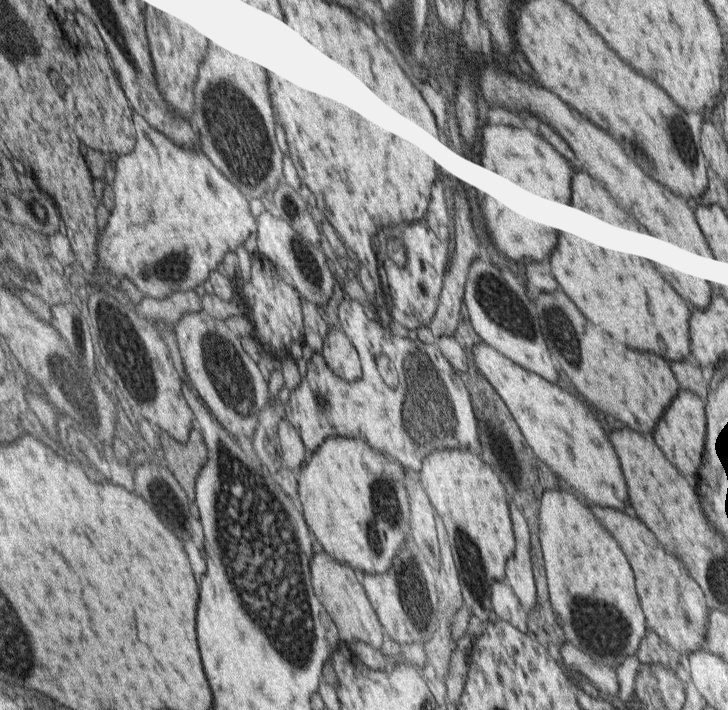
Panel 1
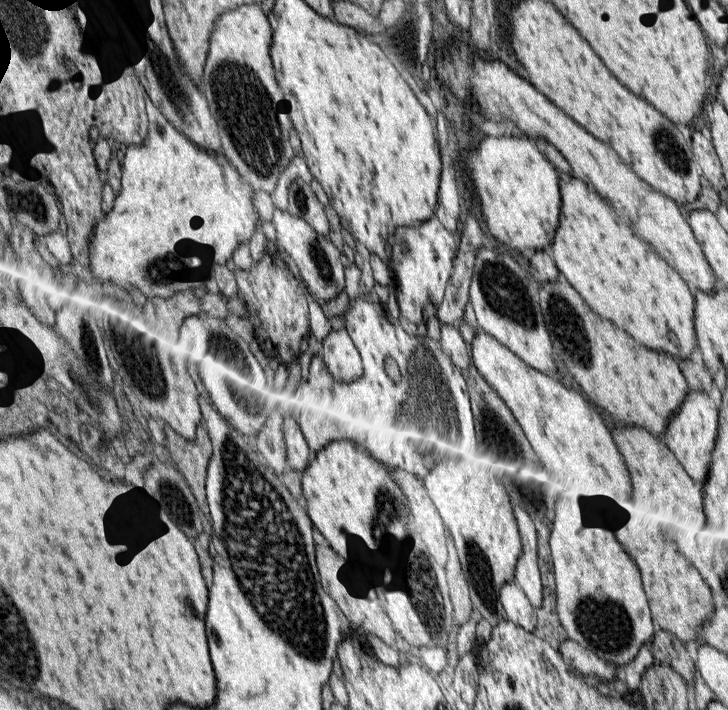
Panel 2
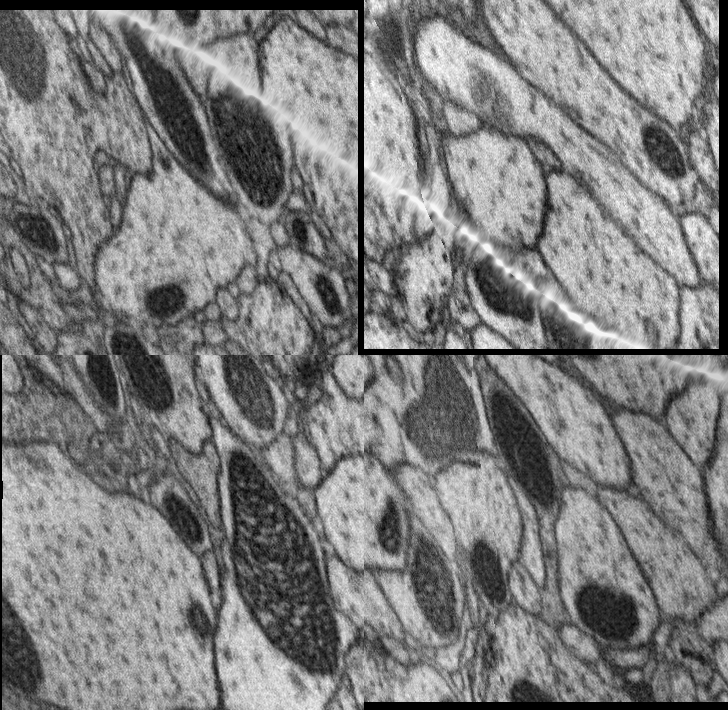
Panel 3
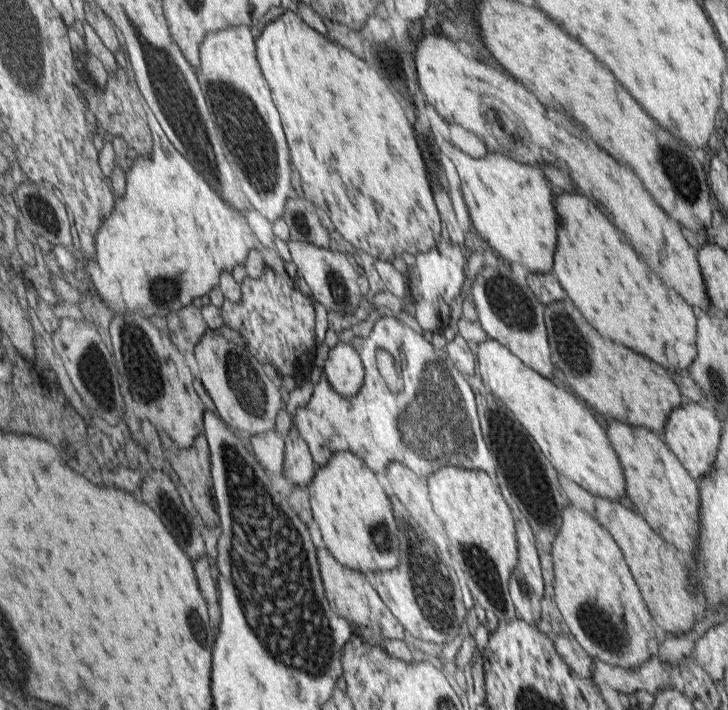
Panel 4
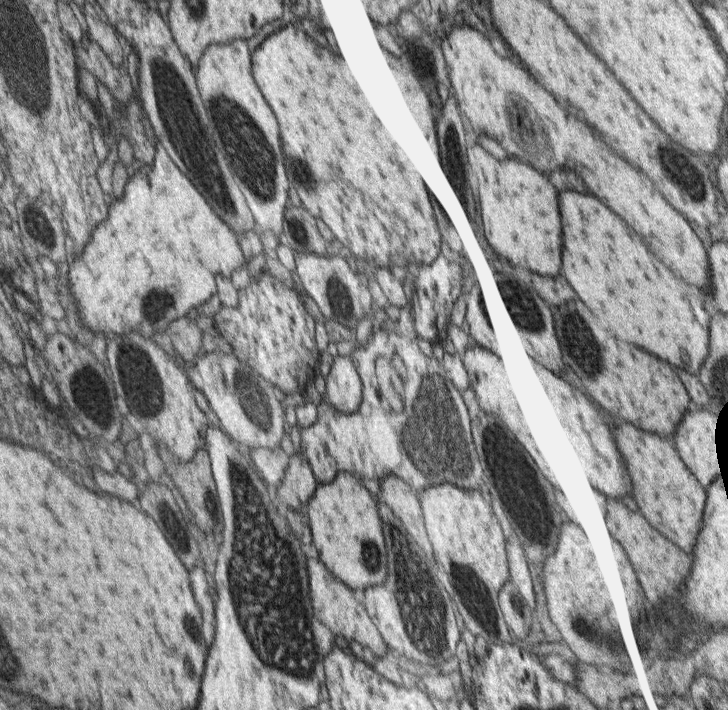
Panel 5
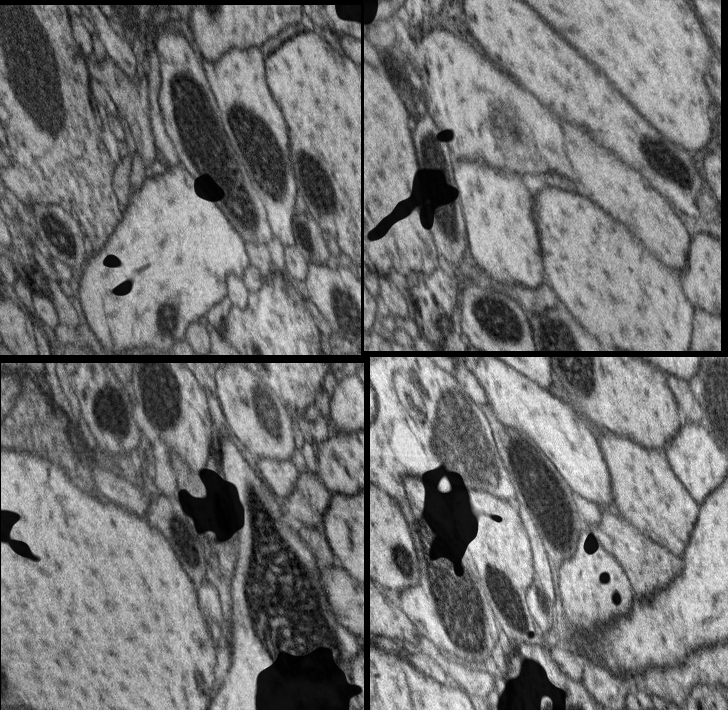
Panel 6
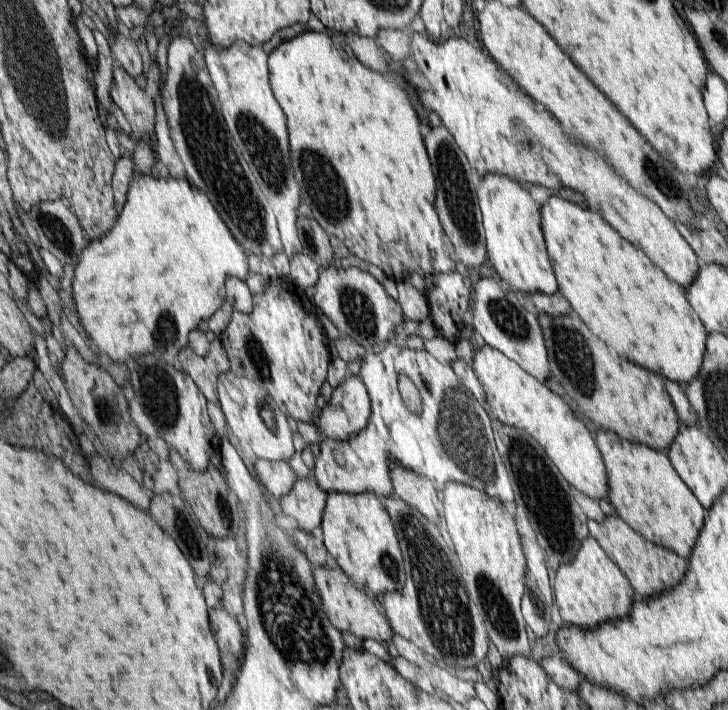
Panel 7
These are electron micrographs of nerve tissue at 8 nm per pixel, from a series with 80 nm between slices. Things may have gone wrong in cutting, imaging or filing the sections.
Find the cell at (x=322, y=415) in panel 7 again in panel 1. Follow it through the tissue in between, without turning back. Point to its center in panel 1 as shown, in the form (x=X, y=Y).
(x=343, y=357)

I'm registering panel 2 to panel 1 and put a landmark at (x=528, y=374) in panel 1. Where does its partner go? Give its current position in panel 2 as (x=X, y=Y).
(x=530, y=366)

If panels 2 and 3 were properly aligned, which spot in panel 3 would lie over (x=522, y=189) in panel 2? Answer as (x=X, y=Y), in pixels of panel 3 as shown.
(x=509, y=178)

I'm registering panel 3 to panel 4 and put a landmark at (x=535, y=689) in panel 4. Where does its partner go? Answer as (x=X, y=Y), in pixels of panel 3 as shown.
(x=538, y=685)

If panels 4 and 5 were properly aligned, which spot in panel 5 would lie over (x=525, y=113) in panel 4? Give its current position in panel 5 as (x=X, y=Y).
(x=541, y=109)

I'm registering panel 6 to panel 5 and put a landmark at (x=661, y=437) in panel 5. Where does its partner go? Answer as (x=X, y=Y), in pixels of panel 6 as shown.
(x=653, y=446)

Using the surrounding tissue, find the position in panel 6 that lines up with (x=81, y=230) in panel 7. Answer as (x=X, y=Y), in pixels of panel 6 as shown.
(x=87, y=237)

